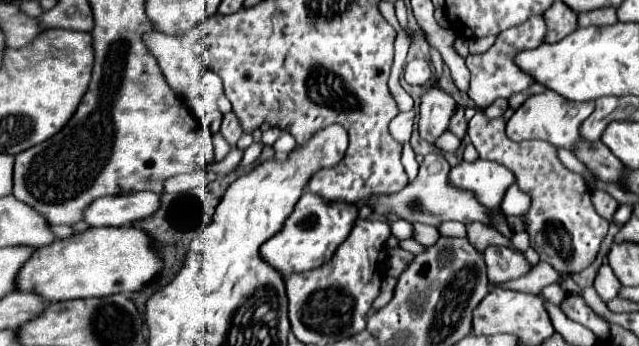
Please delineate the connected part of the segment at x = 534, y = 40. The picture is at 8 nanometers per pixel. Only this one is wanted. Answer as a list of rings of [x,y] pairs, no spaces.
[[[532,16],[528,18],[522,26],[514,26],[510,30],[504,30],[502,34],[498,34],[496,42],[492,48],[488,48],[482,54],[468,54],[466,58],[466,66],[470,70],[470,88],[468,88],[468,96],[476,102],[476,106],[480,110],[484,110],[486,106],[490,106],[494,100],[498,98],[510,98],[516,92],[522,92],[526,88],[530,88],[534,84],[534,78],[526,72],[522,72],[516,64],[514,64],[514,56],[526,48],[536,48],[544,42],[546,36],[546,22],[544,16]]]

